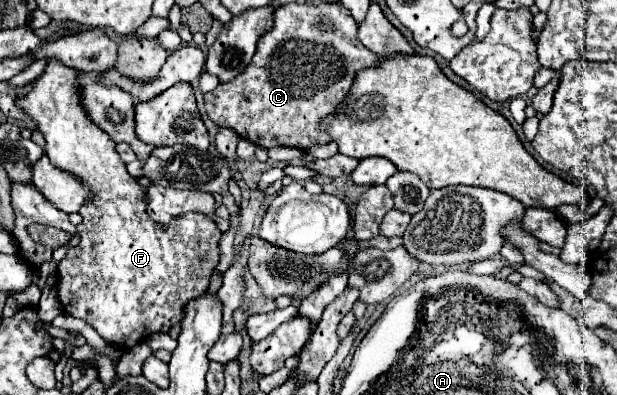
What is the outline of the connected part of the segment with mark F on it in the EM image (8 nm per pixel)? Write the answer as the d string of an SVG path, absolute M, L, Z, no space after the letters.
M50 58L46 70L36 78L36 86L20 98L18 106L38 122L38 130L46 138L46 154L50 162L76 174L86 186L90 186L92 198L80 208L82 224L78 224L80 244L70 248L66 258L58 264L58 298L62 310L74 318L86 320L106 342L120 348L132 348L146 340L154 332L168 332L170 326L182 320L182 308L194 296L200 296L208 288L208 276L220 261L219 241L222 232L210 216L198 212L186 212L173 219L170 226L162 226L146 214L146 188L126 172L126 164L114 150L114 142L96 124L90 122L80 106L78 70L64 66L60 60Z

